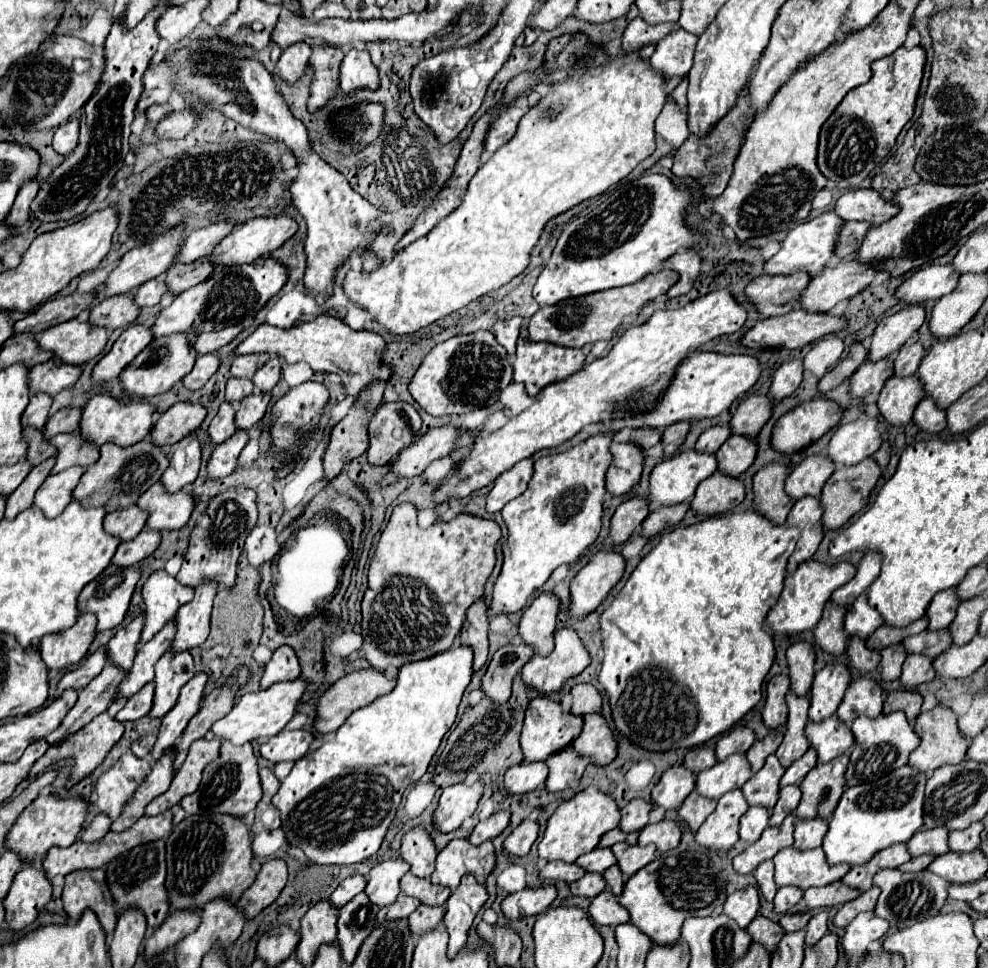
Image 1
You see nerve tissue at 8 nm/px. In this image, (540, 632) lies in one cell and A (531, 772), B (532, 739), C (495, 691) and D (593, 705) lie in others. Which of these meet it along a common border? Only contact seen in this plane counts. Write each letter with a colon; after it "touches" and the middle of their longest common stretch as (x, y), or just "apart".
A: apart
B: apart
C: touches (529, 647)
D: apart

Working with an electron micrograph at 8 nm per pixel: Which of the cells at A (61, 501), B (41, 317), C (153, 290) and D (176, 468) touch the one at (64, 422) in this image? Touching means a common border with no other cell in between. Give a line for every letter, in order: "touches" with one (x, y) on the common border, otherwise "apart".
A: apart
B: apart
C: apart
D: apart

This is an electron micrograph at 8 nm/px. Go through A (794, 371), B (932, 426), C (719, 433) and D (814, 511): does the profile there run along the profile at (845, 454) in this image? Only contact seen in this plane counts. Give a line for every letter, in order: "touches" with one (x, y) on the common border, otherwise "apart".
A: apart
B: apart
C: apart
D: apart

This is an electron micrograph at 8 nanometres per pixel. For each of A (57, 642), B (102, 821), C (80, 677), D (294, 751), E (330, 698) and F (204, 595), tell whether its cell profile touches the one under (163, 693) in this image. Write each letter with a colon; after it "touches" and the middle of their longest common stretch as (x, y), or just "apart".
A: apart
B: apart
C: apart
D: apart
E: apart
F: touches (178, 651)

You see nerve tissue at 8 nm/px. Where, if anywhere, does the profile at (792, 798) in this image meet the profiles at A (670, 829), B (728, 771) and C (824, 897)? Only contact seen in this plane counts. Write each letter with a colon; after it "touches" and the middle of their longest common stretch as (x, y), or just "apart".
A: apart
B: apart
C: apart

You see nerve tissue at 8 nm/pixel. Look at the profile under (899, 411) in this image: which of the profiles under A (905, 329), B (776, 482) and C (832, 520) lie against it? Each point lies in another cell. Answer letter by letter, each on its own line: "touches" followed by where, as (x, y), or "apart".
A: apart
B: apart
C: apart

